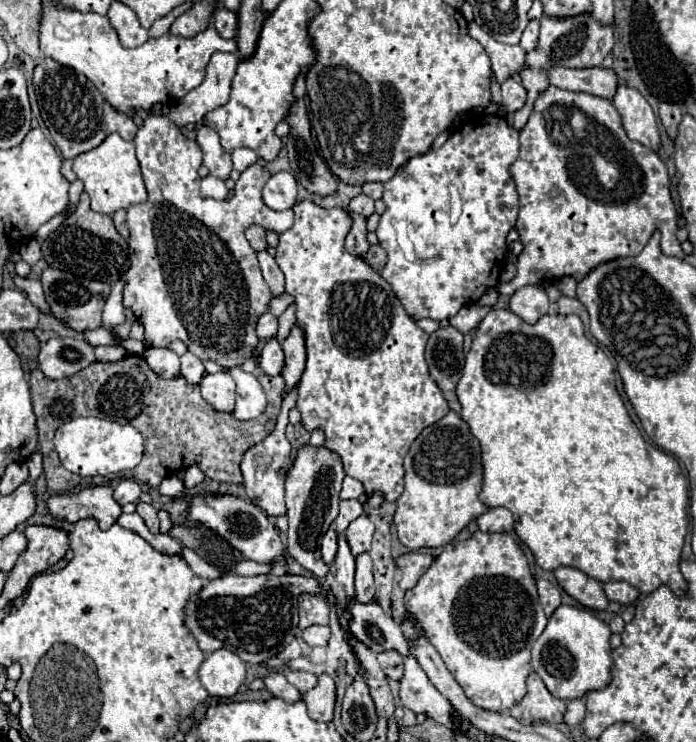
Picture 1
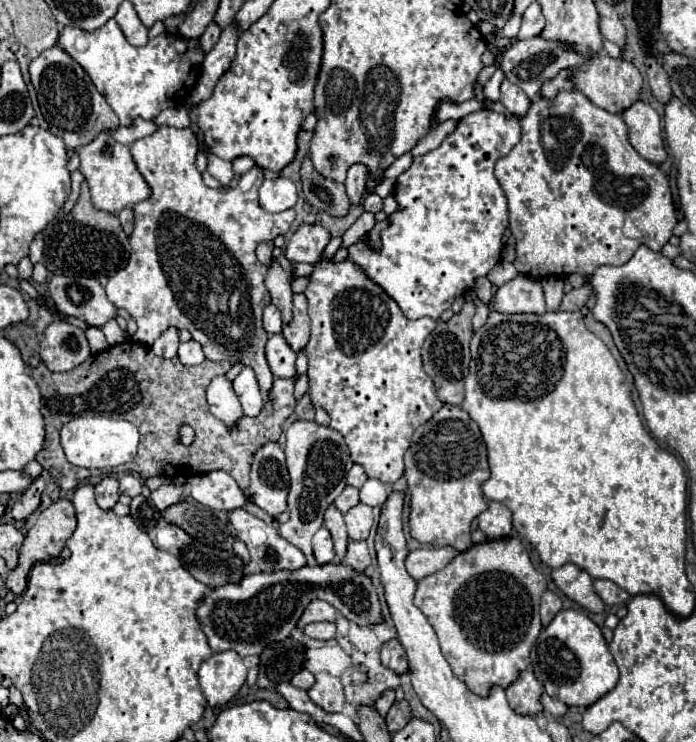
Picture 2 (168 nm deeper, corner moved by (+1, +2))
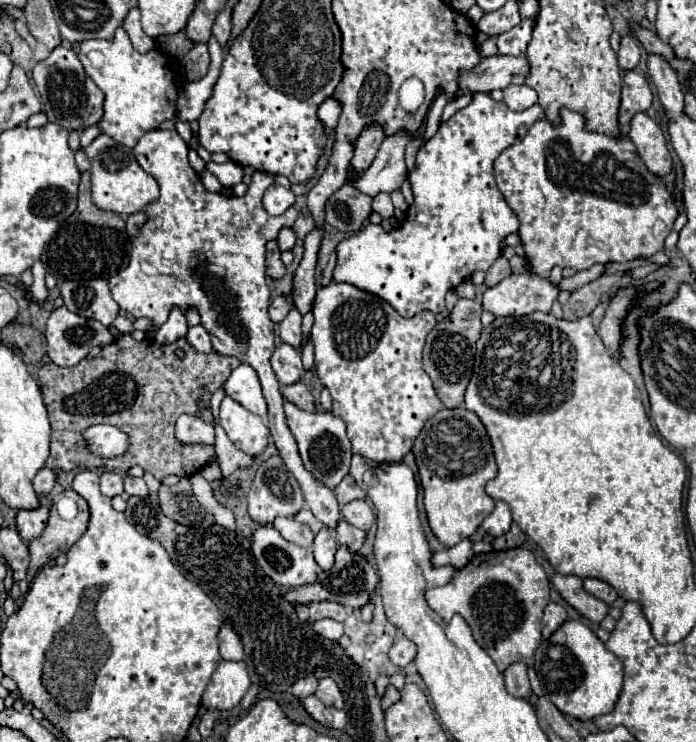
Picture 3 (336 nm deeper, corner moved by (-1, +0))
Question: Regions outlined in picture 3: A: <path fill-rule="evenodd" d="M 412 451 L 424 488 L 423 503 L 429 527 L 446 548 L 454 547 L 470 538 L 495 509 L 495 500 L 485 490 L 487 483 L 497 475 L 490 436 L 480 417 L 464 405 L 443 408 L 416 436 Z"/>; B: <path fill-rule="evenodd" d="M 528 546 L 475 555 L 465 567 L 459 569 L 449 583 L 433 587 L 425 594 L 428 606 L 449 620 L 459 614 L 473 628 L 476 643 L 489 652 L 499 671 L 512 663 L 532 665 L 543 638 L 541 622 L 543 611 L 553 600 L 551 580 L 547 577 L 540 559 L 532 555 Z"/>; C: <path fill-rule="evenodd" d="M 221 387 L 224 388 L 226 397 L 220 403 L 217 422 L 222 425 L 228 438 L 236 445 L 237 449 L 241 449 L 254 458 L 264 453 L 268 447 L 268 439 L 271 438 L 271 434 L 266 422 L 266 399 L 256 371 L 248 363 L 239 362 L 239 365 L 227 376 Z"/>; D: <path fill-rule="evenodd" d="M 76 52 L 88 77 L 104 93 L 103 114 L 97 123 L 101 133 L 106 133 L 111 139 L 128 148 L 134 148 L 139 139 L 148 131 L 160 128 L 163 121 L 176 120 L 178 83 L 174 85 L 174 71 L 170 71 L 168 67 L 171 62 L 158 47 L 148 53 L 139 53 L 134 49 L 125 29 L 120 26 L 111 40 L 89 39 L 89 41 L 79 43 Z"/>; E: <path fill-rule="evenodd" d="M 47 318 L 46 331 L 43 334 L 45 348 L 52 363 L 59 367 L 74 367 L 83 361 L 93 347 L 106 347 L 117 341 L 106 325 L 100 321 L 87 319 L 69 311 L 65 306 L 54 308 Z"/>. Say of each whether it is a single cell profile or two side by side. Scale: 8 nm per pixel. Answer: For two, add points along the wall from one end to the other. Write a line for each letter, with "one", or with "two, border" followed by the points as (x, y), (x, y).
A: one
B: one
C: two, border (226, 396), (233, 398), (245, 408), (265, 419)
D: one
E: one

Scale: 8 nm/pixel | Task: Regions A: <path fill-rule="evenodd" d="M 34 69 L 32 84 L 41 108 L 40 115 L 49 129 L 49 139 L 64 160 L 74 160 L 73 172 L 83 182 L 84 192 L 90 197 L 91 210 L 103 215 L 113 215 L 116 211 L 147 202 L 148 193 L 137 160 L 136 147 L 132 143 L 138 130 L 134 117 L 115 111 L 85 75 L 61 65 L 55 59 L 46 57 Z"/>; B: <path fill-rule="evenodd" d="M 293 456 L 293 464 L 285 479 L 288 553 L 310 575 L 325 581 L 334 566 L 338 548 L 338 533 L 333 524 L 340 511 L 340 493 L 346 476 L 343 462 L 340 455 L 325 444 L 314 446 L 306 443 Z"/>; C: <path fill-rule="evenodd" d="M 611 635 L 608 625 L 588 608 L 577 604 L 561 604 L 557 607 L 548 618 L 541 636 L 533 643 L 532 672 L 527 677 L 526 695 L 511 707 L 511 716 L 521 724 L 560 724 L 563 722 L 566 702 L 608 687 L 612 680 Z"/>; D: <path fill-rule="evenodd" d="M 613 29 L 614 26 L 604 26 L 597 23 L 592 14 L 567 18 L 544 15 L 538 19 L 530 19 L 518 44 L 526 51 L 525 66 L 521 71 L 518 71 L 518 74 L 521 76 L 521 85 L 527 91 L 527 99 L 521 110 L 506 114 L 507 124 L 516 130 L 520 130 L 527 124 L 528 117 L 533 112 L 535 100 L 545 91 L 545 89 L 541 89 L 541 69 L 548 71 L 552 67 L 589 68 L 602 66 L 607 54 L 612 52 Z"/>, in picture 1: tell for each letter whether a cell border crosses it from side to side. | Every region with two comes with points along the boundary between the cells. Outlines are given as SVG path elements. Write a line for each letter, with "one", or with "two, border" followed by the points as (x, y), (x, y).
A: two, border (131, 142), (120, 134), (112, 132), (97, 146), (81, 152), (74, 159)
B: two, border (332, 527), (321, 536), (319, 546), (322, 560), (332, 567)
C: two, border (532, 672), (540, 678), (554, 696), (565, 702)
D: two, border (540, 18), (536, 45), (526, 52)

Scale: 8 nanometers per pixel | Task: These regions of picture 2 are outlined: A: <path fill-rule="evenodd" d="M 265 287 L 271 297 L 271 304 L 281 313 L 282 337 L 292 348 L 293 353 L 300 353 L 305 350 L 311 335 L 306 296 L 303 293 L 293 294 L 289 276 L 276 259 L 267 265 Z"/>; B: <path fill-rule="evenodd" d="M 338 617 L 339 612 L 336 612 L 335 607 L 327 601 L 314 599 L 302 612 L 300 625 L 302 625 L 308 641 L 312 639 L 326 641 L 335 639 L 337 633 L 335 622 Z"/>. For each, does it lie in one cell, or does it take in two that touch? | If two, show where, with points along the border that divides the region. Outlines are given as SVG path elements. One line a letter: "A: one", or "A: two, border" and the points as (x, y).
A: two, border (293, 294), (291, 318), (283, 324)
B: two, border (334, 622), (314, 621), (302, 626)

